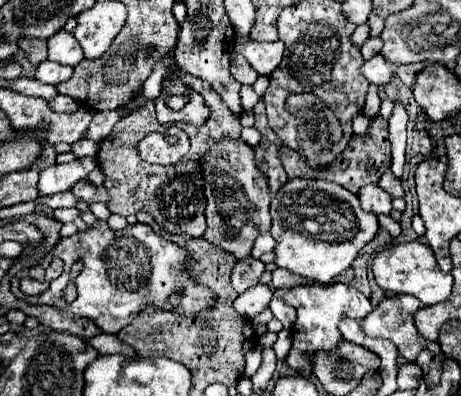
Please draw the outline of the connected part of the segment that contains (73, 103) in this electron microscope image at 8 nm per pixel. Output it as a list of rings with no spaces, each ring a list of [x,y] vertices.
[[[58,94],[56,98],[49,100],[49,106],[58,113],[75,112],[80,108],[81,104],[77,100],[70,98],[69,96]]]

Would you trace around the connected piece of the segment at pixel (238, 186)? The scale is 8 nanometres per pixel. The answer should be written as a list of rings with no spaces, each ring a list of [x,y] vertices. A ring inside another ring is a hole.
[[[242,140],[238,144],[218,144],[204,160],[204,188],[206,188],[206,220],[208,230],[204,238],[220,250],[232,254],[236,260],[248,256],[258,234],[270,230],[270,190],[262,172],[254,164],[254,152]]]

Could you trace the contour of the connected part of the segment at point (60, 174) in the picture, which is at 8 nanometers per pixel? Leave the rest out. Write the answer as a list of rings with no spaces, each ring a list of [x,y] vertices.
[[[76,158],[70,164],[54,164],[40,172],[40,196],[70,190],[76,182],[84,180],[98,166],[96,158]]]

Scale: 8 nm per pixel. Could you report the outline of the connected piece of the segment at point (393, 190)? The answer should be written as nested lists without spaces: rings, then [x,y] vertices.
[[[386,170],[386,172],[382,174],[382,178],[380,178],[378,186],[380,186],[380,188],[384,188],[392,198],[402,198],[402,196],[404,196],[404,190],[402,190],[400,180],[396,180],[396,178],[394,178],[394,174],[392,174],[390,170]]]

